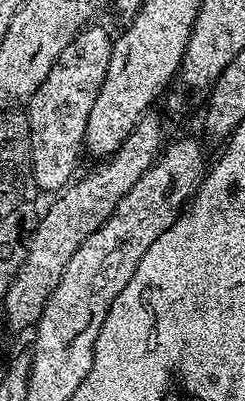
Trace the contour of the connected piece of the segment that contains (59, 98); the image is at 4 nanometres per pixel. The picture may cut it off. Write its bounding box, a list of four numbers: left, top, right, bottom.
[28,26,112,193]

